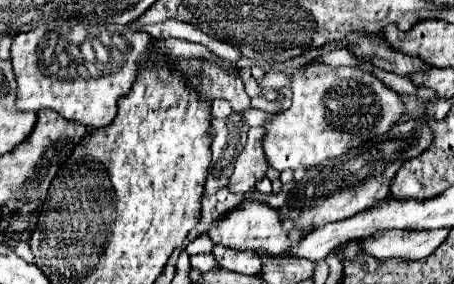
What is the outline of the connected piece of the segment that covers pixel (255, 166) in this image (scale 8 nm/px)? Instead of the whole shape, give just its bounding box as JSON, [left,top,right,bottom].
[227,127,267,193]

